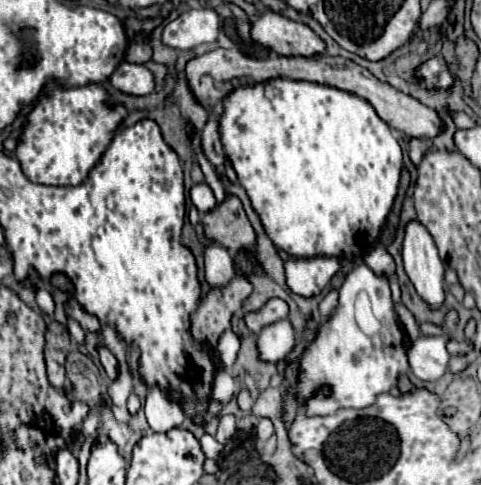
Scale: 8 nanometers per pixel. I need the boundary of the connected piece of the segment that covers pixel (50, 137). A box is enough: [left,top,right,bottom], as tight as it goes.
[16,83,126,185]

